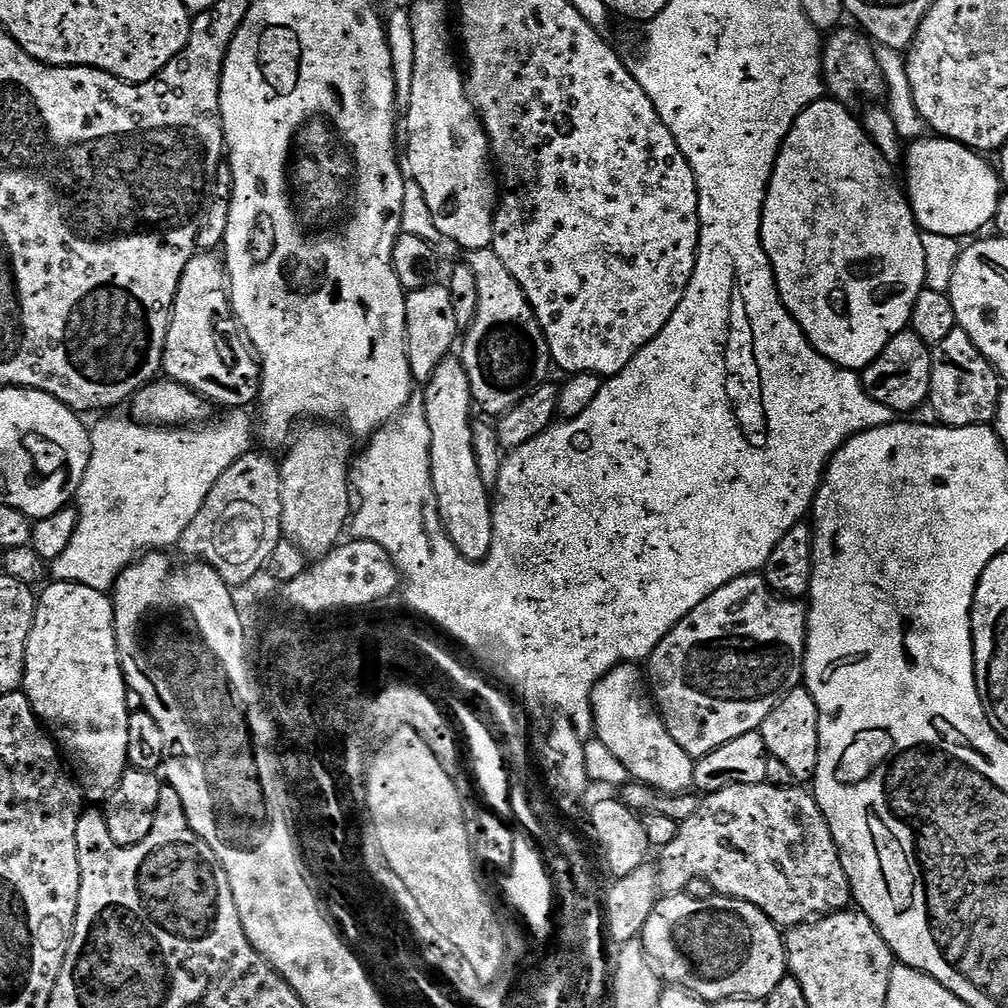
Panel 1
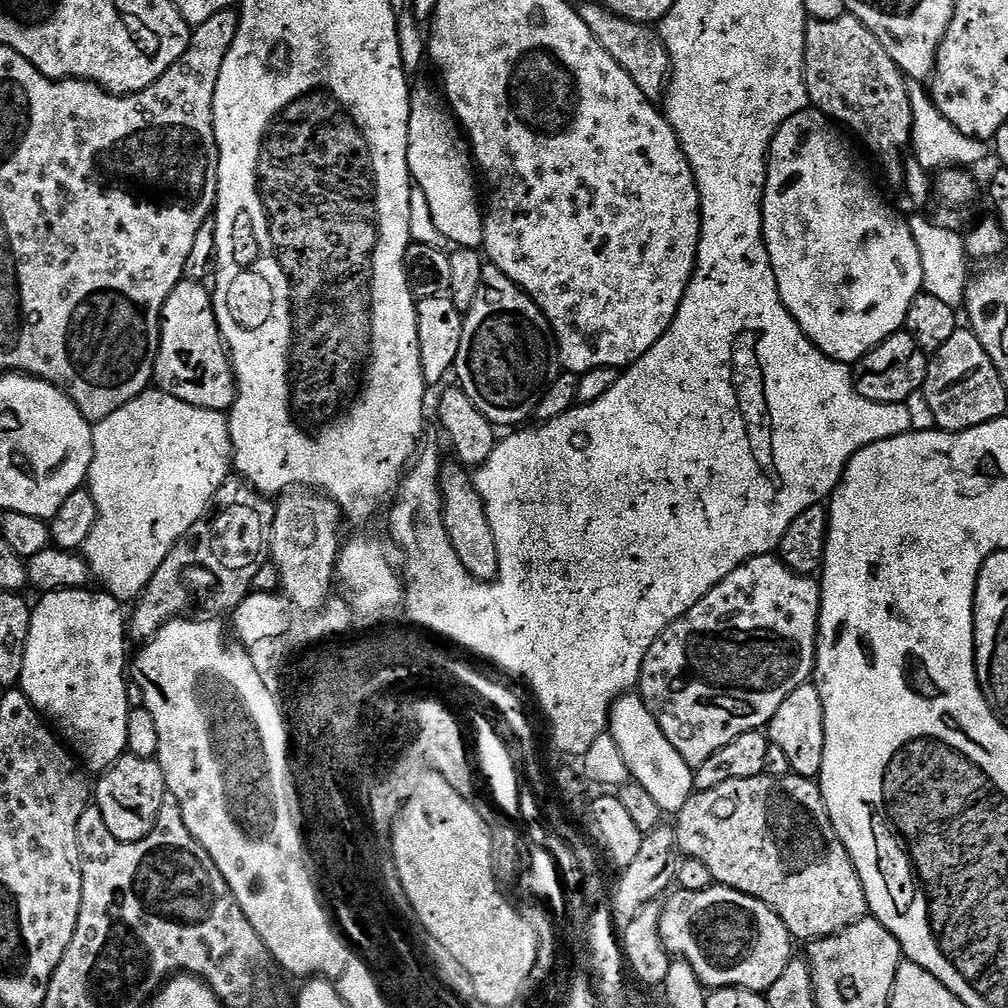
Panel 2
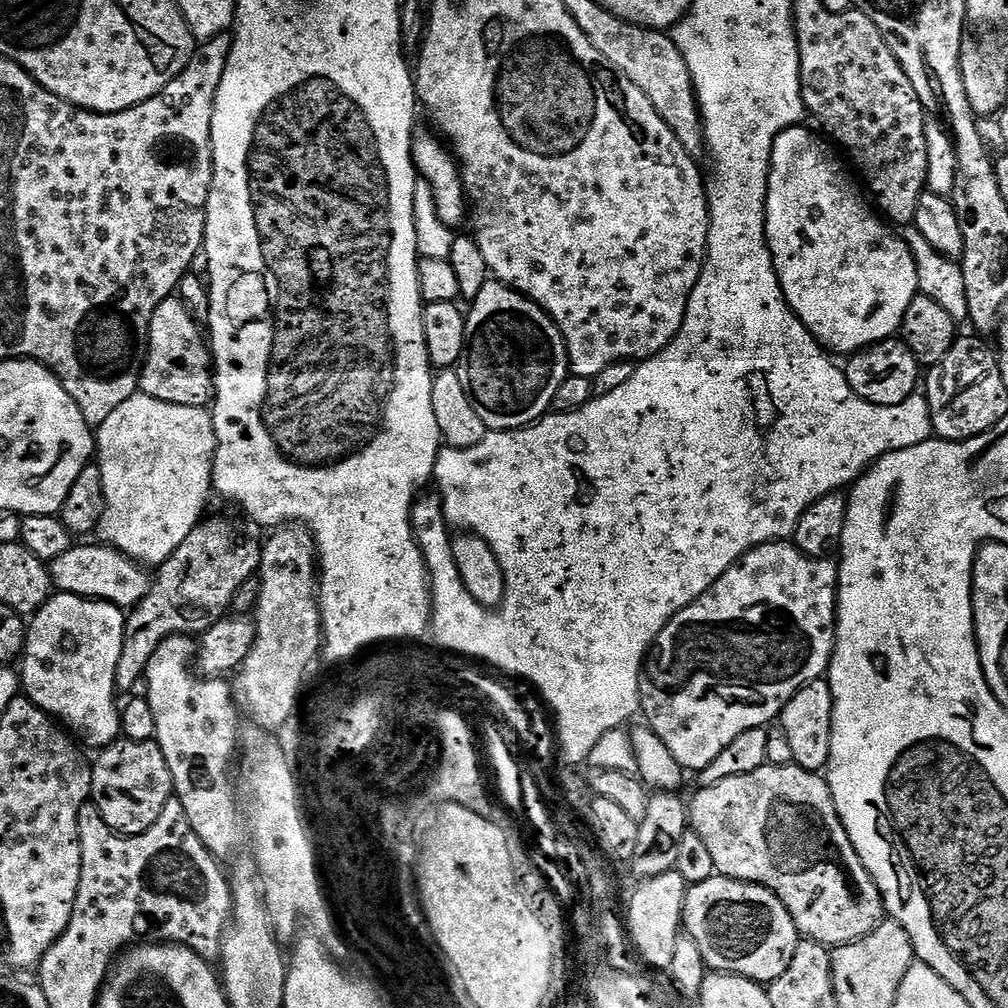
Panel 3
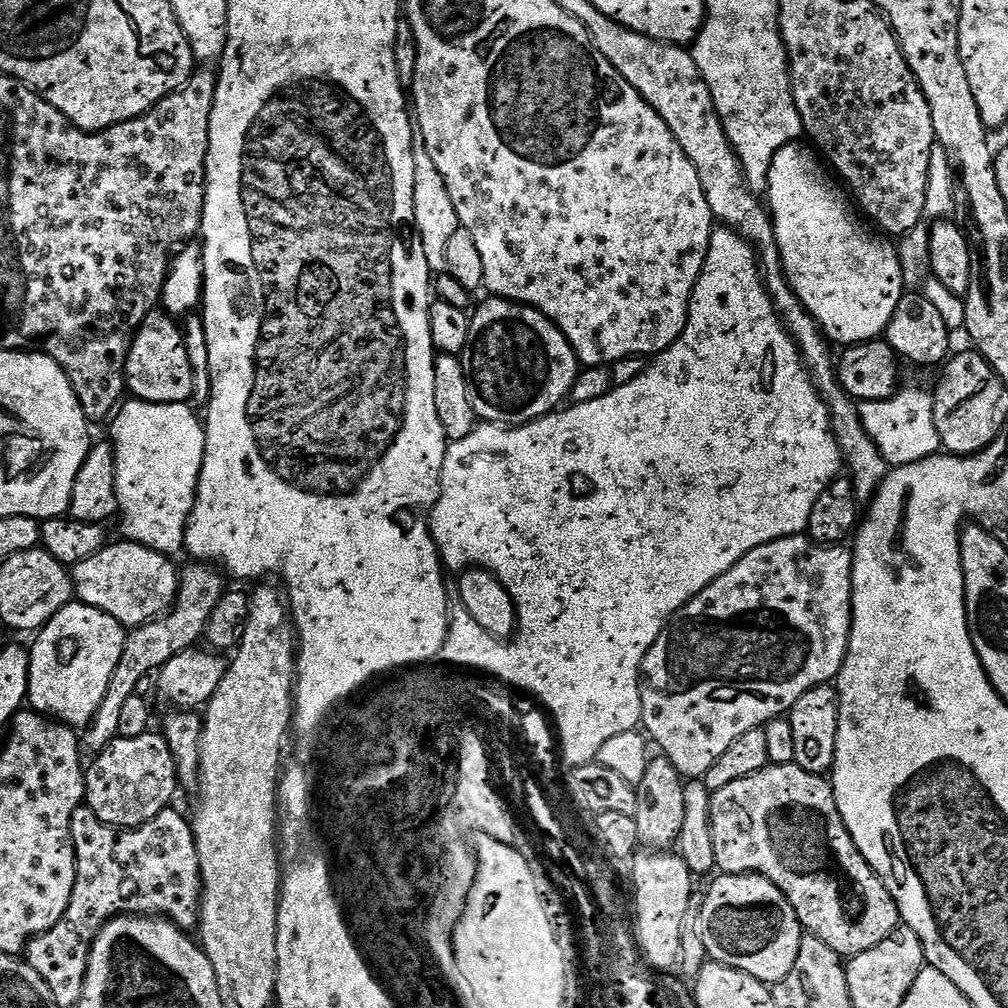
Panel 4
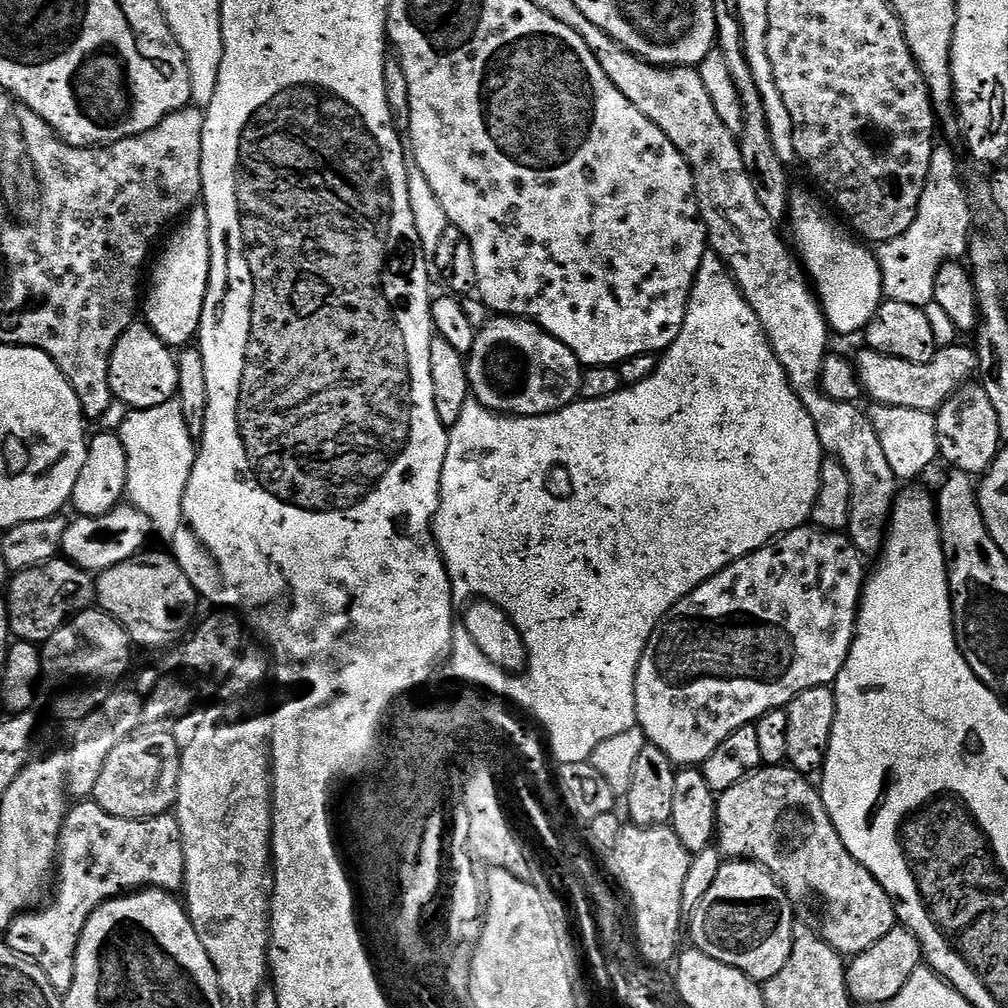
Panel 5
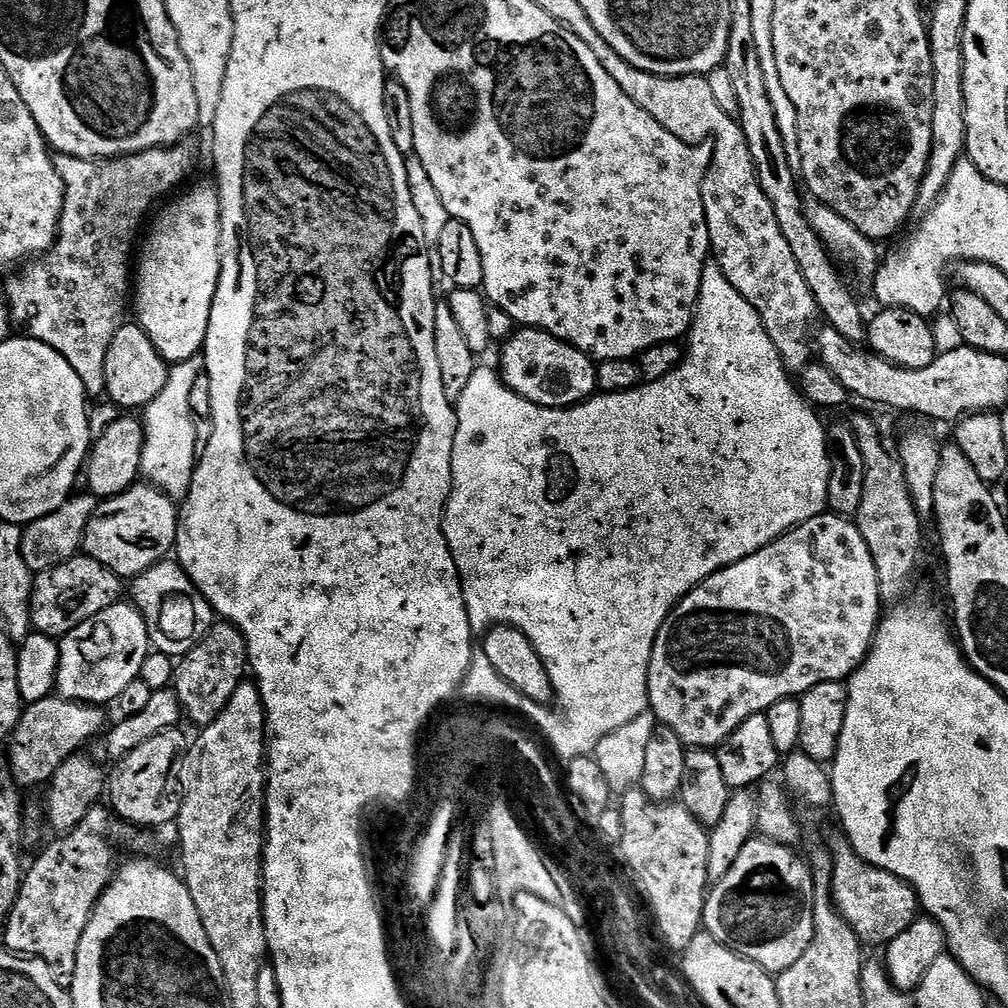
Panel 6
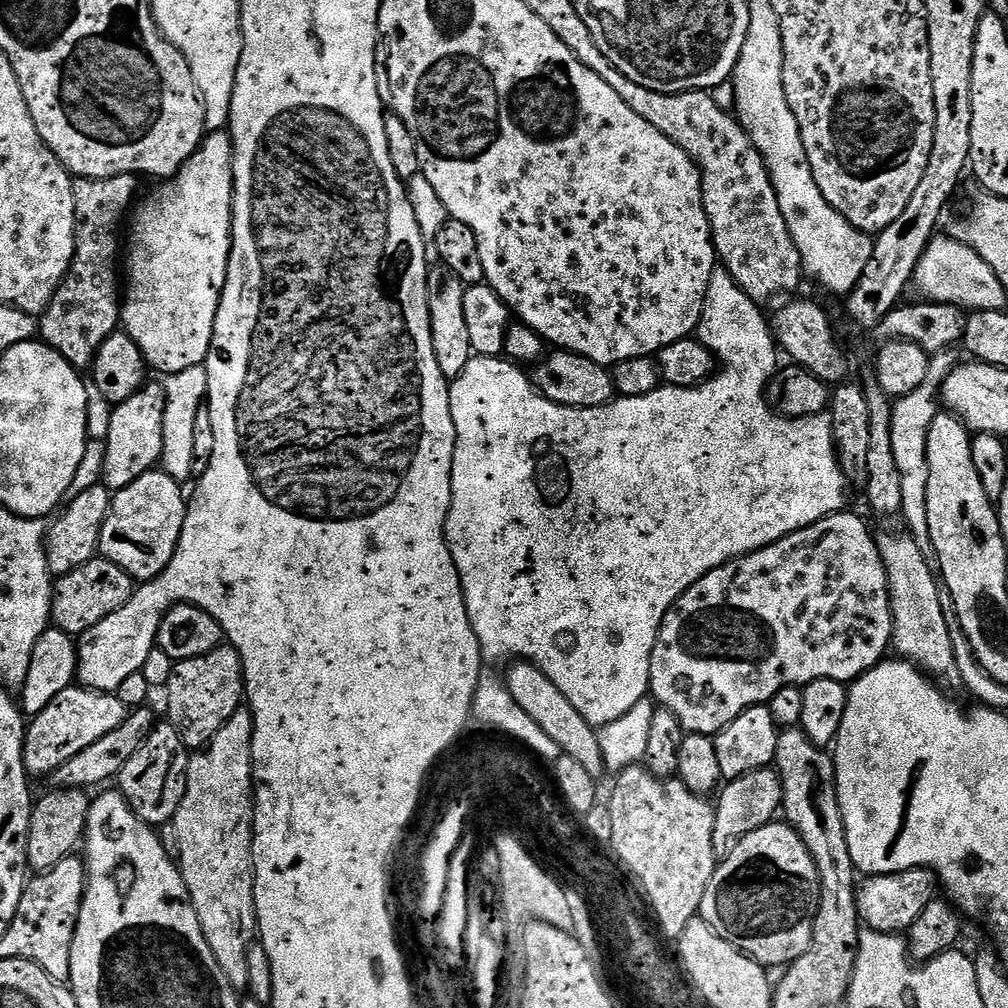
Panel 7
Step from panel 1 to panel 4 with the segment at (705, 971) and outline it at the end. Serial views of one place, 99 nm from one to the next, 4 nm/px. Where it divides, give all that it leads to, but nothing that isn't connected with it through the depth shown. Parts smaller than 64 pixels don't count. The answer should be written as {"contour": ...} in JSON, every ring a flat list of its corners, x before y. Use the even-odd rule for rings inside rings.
{"contour":[[720,874,712,882,703,893,700,920,700,934,707,959,734,970,742,970,766,985,775,986,779,980,786,978,786,974,790,974,790,970,794,970,794,962,798,958,802,929,800,919,794,914,794,906,790,906,782,890,778,890,778,886,774,886,774,882,770,882,765,876]]}

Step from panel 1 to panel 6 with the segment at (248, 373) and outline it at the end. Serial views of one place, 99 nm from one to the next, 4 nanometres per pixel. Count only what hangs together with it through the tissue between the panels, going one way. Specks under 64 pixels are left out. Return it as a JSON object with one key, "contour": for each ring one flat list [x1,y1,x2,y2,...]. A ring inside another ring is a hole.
{"contour":[[125,322,114,334,114,342,110,342,110,350,106,354,106,396,120,407,120,410,143,410,148,407,162,390,166,390,168,381,167,360,158,354,154,342,140,328,139,323]]}

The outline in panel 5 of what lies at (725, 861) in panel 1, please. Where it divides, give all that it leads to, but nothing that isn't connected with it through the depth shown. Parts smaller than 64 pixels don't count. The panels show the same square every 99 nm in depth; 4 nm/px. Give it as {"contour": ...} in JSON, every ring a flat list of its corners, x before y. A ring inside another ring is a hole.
{"contour":[[764,766,738,782,738,786,730,786,730,790,719,793,716,806,718,844,725,857,755,860,757,864,771,869,789,893,812,900,824,923,824,939,837,952,851,958,870,950,874,942,882,942,882,938,886,938,886,934,897,927,898,904,874,874,870,874,870,870,862,866,862,862,858,862,854,854,850,854,824,804,819,787,808,780,811,779,805,773,798,772,791,766]]}

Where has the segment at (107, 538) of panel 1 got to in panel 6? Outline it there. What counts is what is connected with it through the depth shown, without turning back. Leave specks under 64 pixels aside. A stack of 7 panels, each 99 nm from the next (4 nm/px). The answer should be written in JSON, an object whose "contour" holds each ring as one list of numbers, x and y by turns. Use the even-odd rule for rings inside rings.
{"contour":[[203,355,171,365,166,390,162,390,162,394,158,394,158,398,154,398,154,402,150,402,142,412,144,446,140,470,143,479,177,502,188,495,198,463,194,418,190,414,190,393,194,391,194,382,198,382,205,372]]}

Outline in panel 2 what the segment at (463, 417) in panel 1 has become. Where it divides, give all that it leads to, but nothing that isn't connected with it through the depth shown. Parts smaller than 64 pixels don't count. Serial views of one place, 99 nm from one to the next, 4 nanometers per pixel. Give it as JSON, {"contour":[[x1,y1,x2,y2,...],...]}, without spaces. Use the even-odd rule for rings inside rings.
{"contour":[[445,463,440,477,440,488,444,497,446,534,454,546,454,554,458,554,462,566,466,566,466,570,475,580,495,581,500,575,498,546,494,542,494,530,490,530,490,522,484,513,482,498,476,494,473,477,459,463]]}

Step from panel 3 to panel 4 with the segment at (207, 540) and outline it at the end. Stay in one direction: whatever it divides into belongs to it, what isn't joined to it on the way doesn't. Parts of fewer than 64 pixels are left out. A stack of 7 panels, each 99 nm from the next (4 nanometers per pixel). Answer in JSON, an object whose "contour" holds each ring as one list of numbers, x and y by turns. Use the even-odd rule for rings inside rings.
{"contour":[[188,562,180,572,180,589,175,604,164,615,156,617,149,624,131,629,125,635,122,658,118,660,118,670,114,670,110,678,106,698,102,698,102,706,98,706,92,723,82,732,82,744,87,751,89,748,92,754,99,754,119,737,118,721,122,705,136,695,138,681,145,674,159,672,162,665,174,658,174,654,182,654,182,650,197,647,201,643,210,622,210,614,214,614,214,606,218,606,226,591,224,580,226,581,225,573,211,563]]}

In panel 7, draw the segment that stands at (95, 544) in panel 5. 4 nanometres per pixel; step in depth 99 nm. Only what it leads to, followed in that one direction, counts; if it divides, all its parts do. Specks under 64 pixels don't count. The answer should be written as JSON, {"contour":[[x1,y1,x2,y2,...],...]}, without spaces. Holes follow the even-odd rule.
{"contour":[[153,470,142,474,142,478,130,482,130,486,115,493,100,535,99,555,114,562,114,566,122,566,122,570,126,570,126,574,130,574,137,582,153,580,155,576,162,574,162,570,166,570,166,566,174,558,184,520,188,517,186,492,184,496,180,488,183,488,181,481,170,478,170,474,166,474,163,470]]}

